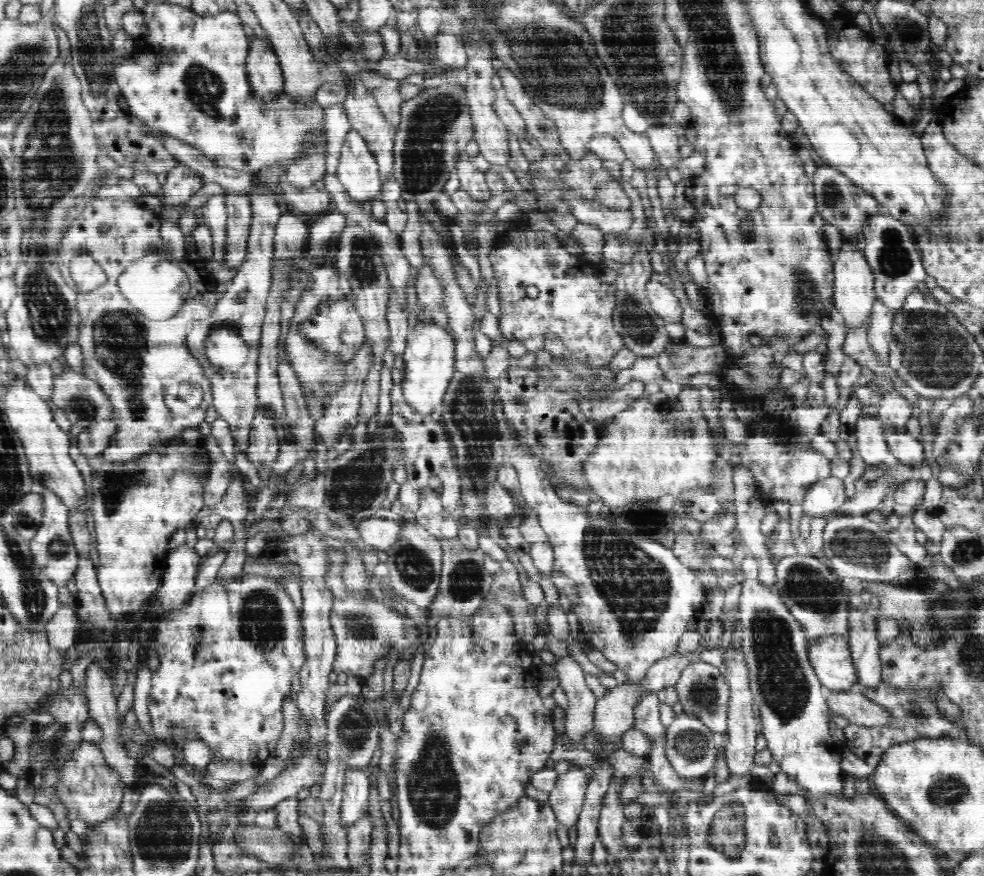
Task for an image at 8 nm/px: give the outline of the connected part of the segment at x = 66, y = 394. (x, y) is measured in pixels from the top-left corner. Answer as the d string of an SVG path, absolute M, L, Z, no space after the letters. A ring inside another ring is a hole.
M68 366L52 382L50 398L73 427L88 428L90 422L110 420L110 400L96 381L74 372Z

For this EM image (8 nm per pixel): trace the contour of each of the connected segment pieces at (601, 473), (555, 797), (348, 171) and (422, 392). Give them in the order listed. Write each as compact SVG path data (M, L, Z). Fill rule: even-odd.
M683 387L677 402L654 405L646 397L641 398L614 415L614 420L606 426L606 432L598 442L598 448L594 448L596 454L590 454L590 462L586 462L588 458L584 459L582 474L591 484L594 496L601 498L603 504L610 508L620 508L634 500L658 500L664 494L678 497L682 492L696 488L702 492L716 493L716 477L712 474L717 454L711 440L712 433L702 411L698 387Z
M574 765L566 773L559 774L548 801L560 824L568 828L577 824L588 786L588 777L581 767Z
M350 129L344 139L335 174L358 206L367 208L382 190L378 163L364 137L354 129Z
M418 322L418 326L408 335L408 346L403 352L405 373L401 383L406 402L413 407L417 414L431 416L434 411L440 409L447 391L450 379L455 370L455 344L452 338L436 324L424 326Z

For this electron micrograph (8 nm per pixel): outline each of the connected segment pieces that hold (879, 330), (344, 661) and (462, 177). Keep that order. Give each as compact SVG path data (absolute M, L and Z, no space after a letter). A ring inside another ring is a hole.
M876 299L869 323L868 343L882 361L888 361L889 344L892 340L892 326L896 312L888 309L880 299Z
M336 549L327 550L327 558L330 558L328 572L325 574L326 586L332 591L333 605L331 608L331 627L335 634L337 653L333 665L336 675L340 672L356 674L356 677L368 678L374 670L376 660L380 660L384 654L388 660L398 660L399 662L412 662L412 646L416 644L416 626L410 618L402 618L396 610L388 610L380 602L368 602L366 606L356 606L354 600L348 596L348 588L345 587L341 574L344 572L342 566L342 554ZM342 570L342 572L338 572Z
M460 154L454 163L454 172L458 173L460 189L464 190L475 202L483 204L490 200L491 191L485 181L485 174L472 163L464 154Z

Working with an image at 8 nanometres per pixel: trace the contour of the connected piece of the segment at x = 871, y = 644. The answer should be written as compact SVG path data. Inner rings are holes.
M870 607L866 613L855 608L849 612L847 637L854 667L858 670L858 682L854 689L863 695L867 689L874 693L882 682L882 664L878 652L884 644L876 636L877 622L874 621L873 613Z

